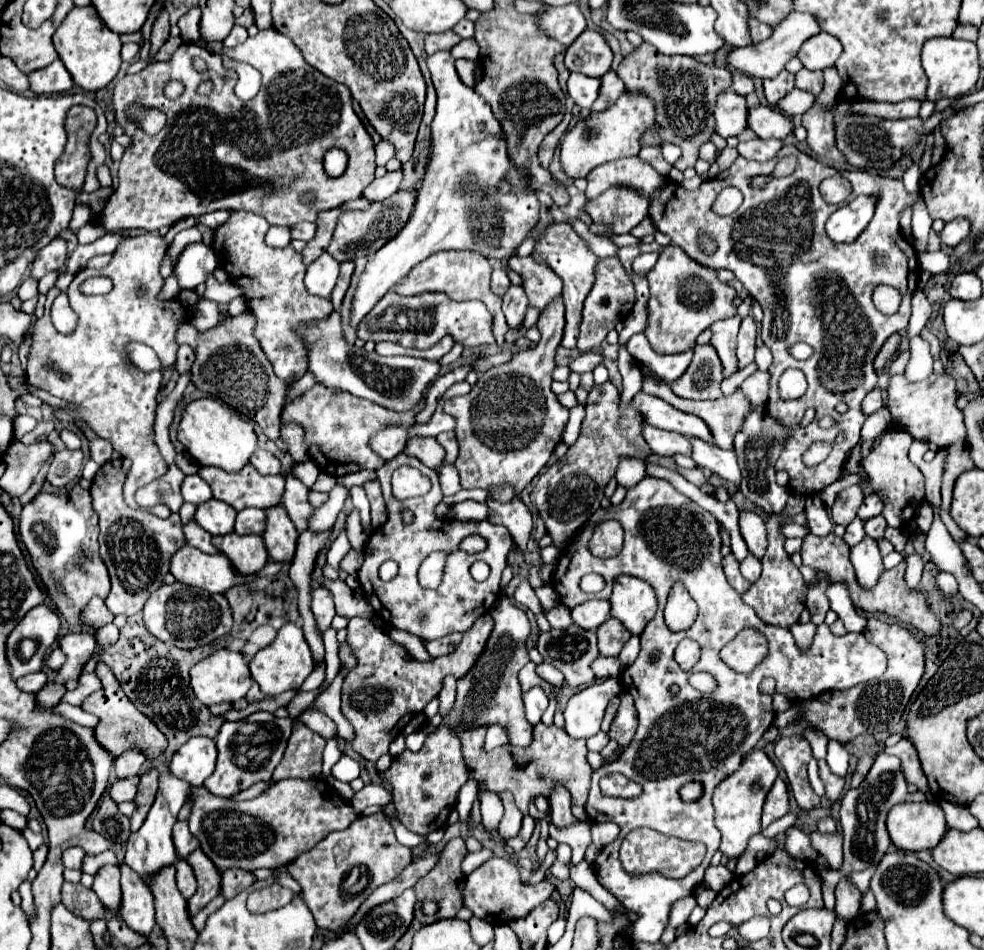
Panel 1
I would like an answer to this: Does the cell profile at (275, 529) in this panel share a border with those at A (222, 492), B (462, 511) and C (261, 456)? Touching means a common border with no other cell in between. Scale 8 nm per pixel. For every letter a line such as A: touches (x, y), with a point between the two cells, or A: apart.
A: touches (272, 506)
B: apart
C: apart

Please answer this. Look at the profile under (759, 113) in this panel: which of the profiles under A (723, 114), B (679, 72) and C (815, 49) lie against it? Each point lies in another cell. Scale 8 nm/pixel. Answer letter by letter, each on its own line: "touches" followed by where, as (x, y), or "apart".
A: touches (745, 117)
B: apart
C: apart

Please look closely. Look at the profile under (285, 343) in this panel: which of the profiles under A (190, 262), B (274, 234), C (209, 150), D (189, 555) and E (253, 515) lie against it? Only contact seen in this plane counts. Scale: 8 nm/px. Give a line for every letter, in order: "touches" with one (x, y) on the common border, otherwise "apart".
A: touches (216, 256)
B: touches (271, 246)
C: touches (253, 213)
D: apart
E: apart

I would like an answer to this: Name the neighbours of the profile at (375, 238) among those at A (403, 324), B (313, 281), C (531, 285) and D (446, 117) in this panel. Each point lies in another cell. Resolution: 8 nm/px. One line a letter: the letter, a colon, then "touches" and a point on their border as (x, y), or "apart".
A: apart
B: touches (332, 257)
C: apart
D: touches (401, 228)

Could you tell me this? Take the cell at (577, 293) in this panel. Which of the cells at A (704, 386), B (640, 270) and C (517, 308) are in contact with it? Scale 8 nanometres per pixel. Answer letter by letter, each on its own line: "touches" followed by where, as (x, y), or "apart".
A: apart
B: apart
C: apart

